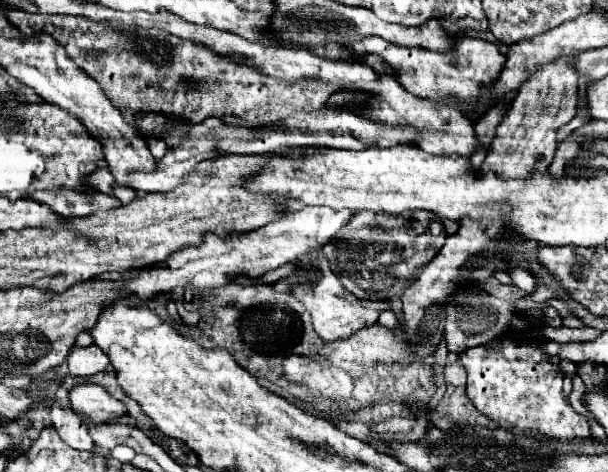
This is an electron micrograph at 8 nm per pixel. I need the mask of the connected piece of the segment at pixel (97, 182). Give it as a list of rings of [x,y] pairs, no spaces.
[[[96,169],[90,177],[86,177],[86,185],[98,189],[98,191],[104,191],[108,195],[112,195],[112,173],[108,169]]]

